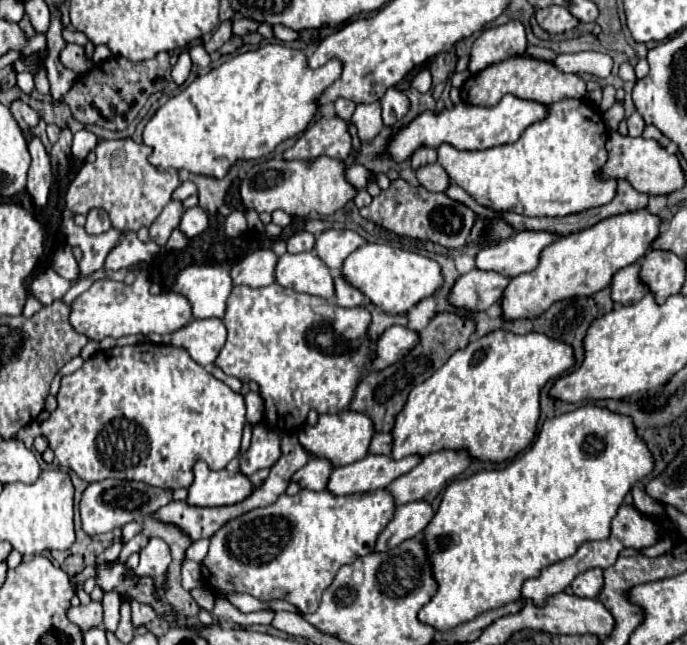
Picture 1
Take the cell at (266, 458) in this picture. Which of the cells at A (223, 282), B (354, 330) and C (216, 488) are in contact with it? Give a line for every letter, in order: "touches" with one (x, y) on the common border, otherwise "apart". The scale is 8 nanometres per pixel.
A: apart
B: touches (272, 428)
C: touches (240, 468)

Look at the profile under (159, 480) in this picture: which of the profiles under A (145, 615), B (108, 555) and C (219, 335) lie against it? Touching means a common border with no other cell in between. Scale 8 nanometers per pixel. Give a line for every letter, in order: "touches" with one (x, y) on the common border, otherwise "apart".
A: apart
B: apart
C: touches (180, 347)

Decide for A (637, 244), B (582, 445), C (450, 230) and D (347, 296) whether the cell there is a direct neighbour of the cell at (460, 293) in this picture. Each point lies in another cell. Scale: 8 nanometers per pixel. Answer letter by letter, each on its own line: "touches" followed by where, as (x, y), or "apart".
A: touches (504, 290)
B: apart
C: apart
D: apart

